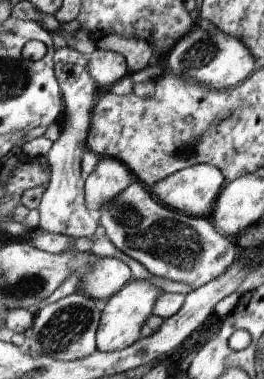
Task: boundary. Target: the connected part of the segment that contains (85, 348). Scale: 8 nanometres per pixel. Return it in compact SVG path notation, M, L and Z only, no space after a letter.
M82 291L62 298L54 304L42 305L34 312L30 350L38 355L62 361L82 360L98 349L99 321L102 319L104 301L89 298Z

